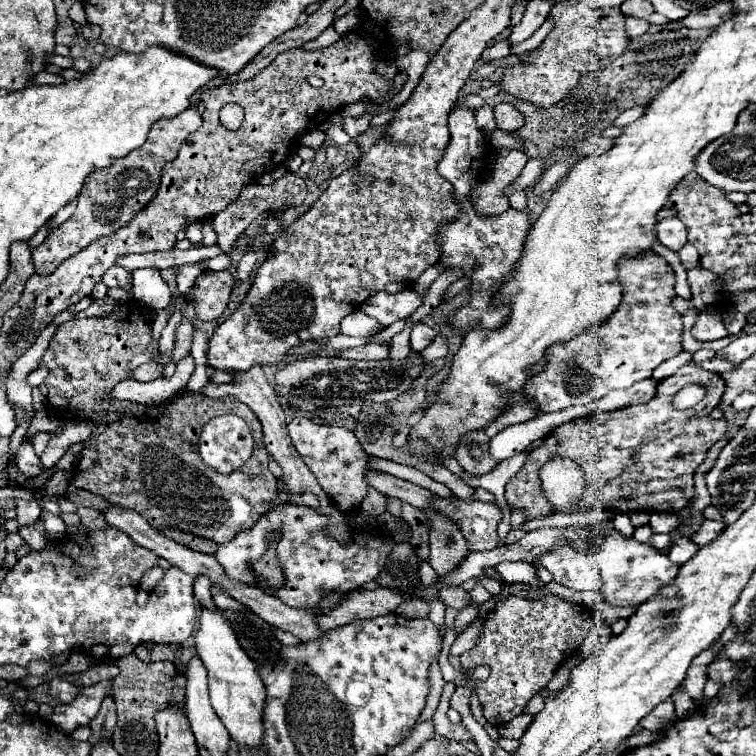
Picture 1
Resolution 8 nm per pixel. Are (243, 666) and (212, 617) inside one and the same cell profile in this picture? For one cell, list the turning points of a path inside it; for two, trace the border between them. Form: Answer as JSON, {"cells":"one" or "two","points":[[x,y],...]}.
{"cells":"one","points":[[225,642]]}

